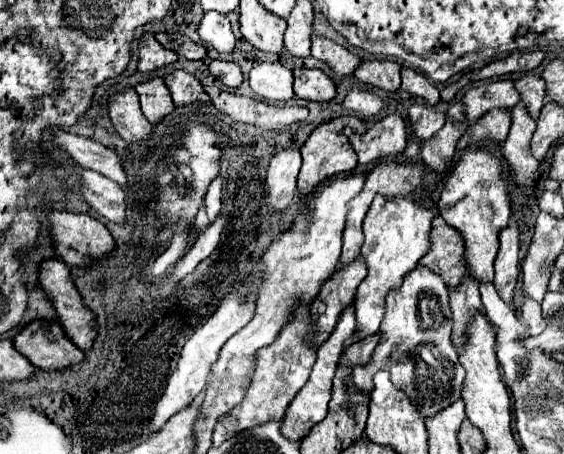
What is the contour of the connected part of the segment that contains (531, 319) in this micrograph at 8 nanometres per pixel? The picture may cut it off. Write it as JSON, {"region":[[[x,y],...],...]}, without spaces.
{"region":[[[529,297],[523,303],[523,321],[529,323],[529,335],[539,335],[543,333],[543,329],[547,327],[547,323],[543,321],[543,313],[541,313],[541,303],[531,301]]]}

